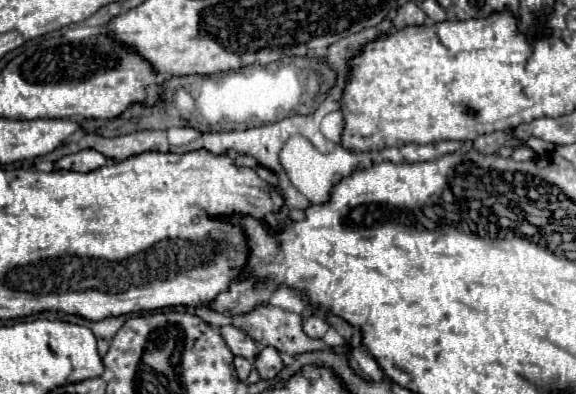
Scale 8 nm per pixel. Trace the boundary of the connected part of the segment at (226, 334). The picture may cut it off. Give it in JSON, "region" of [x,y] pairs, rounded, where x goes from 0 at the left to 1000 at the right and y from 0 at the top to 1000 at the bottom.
{"region":[[[385,827],[382,848],[392,863],[392,873],[396,873],[396,883],[403,888],[406,904],[420,904],[420,909],[427,909],[434,919],[448,904],[448,873],[427,843],[420,843],[417,832]]]}

